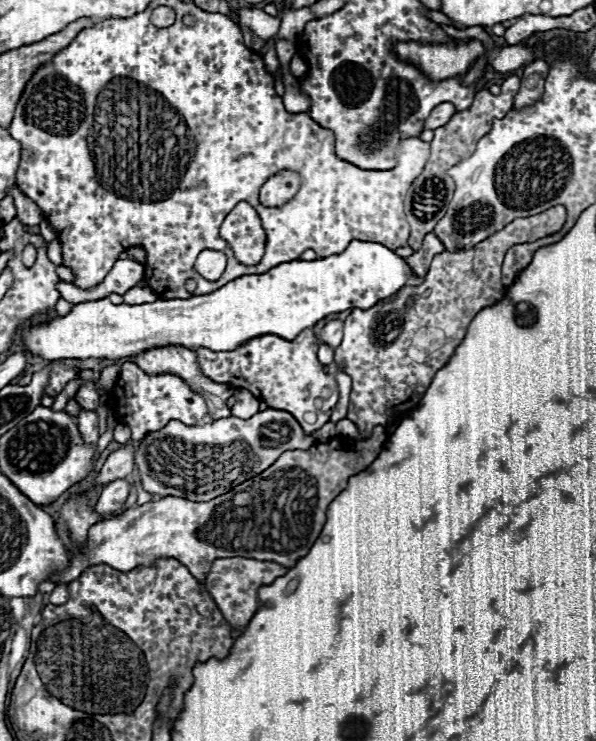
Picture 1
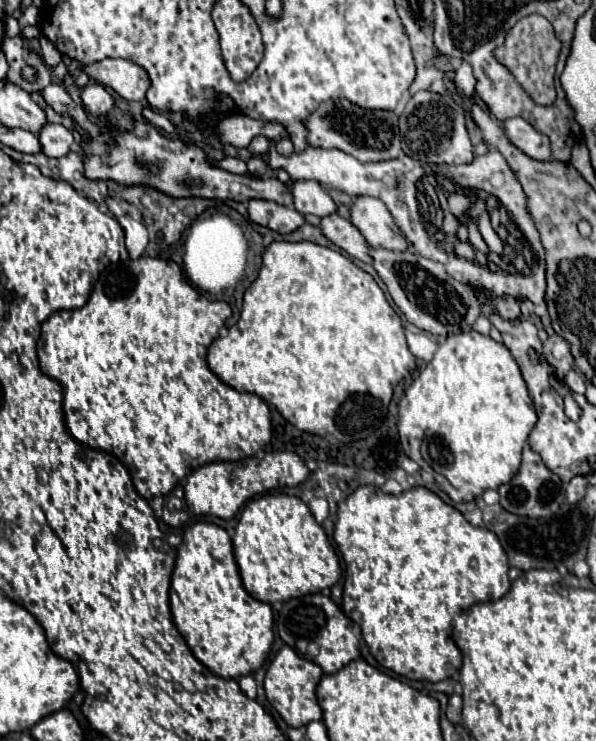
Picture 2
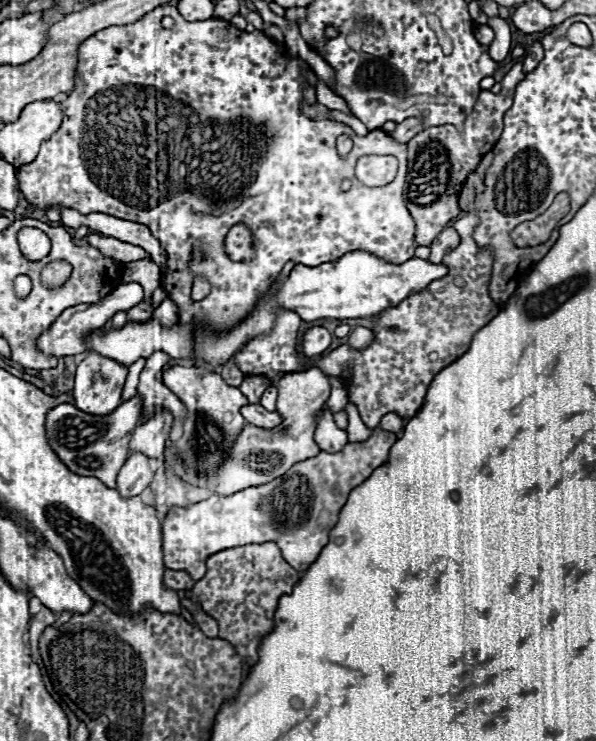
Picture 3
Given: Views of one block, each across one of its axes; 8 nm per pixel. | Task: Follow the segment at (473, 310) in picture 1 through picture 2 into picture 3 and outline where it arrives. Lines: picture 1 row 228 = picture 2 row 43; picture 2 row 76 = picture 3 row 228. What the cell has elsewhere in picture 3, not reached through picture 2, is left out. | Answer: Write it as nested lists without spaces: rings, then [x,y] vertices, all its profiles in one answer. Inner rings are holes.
[[[560,192],[554,198],[554,204],[544,214],[540,214],[538,218],[534,218],[530,222],[522,222],[520,226],[516,226],[510,232],[514,244],[520,248],[528,248],[528,246],[538,246],[538,244],[546,242],[550,238],[552,230],[556,228],[558,220],[564,218],[568,214],[568,210],[570,210],[570,198],[566,192]]]

